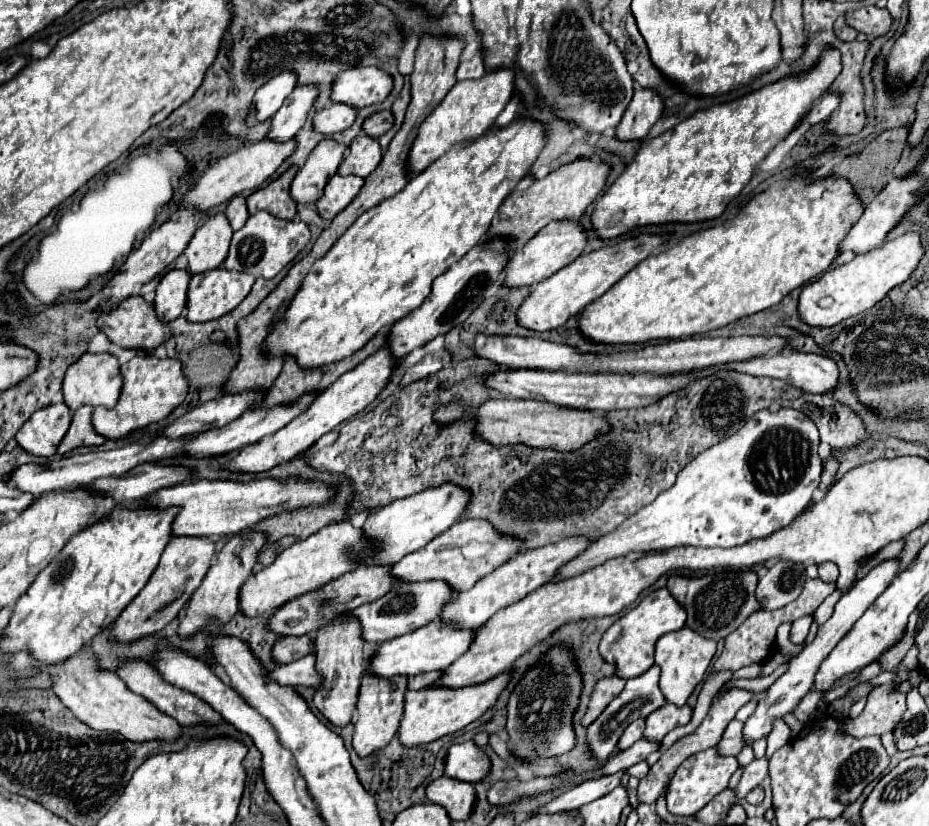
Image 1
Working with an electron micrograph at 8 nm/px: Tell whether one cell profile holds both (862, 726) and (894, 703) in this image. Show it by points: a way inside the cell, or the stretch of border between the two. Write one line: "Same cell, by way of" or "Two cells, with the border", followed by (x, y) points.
Same cell, by way of (883, 723)

